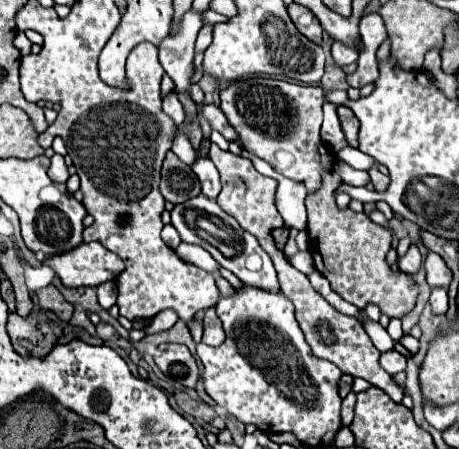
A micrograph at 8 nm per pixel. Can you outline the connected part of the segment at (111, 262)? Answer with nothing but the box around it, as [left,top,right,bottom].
[43,242,125,286]

